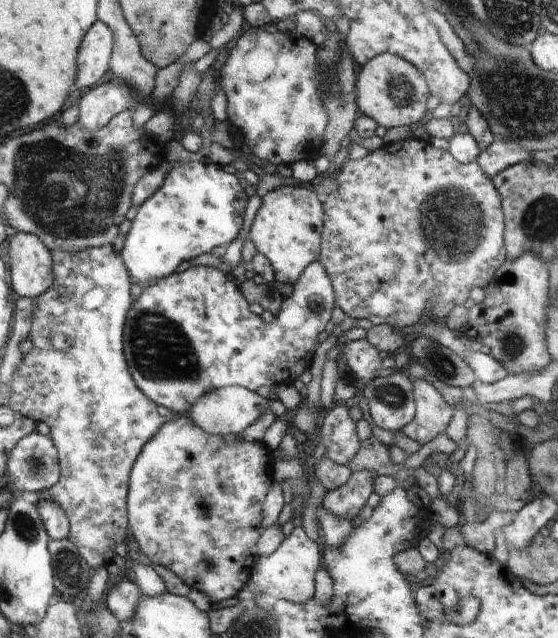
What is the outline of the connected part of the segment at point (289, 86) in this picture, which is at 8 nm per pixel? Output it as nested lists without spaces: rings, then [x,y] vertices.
[[[251,27],[238,38],[235,48],[231,50],[226,59],[225,64],[219,65],[218,79],[219,87],[224,88],[228,99],[228,107],[226,108],[228,112],[227,122],[242,138],[243,143],[250,147],[252,155],[261,160],[266,160],[266,162],[272,162],[275,166],[283,163],[291,165],[309,159],[310,152],[314,152],[314,148],[317,150],[322,148],[322,136],[325,136],[324,128],[326,128],[328,116],[322,103],[324,90],[320,88],[320,76],[318,76],[318,52],[316,52],[316,46],[310,40],[306,40],[306,37],[303,36],[294,36],[294,32],[282,33],[277,31],[270,33],[260,28]]]

